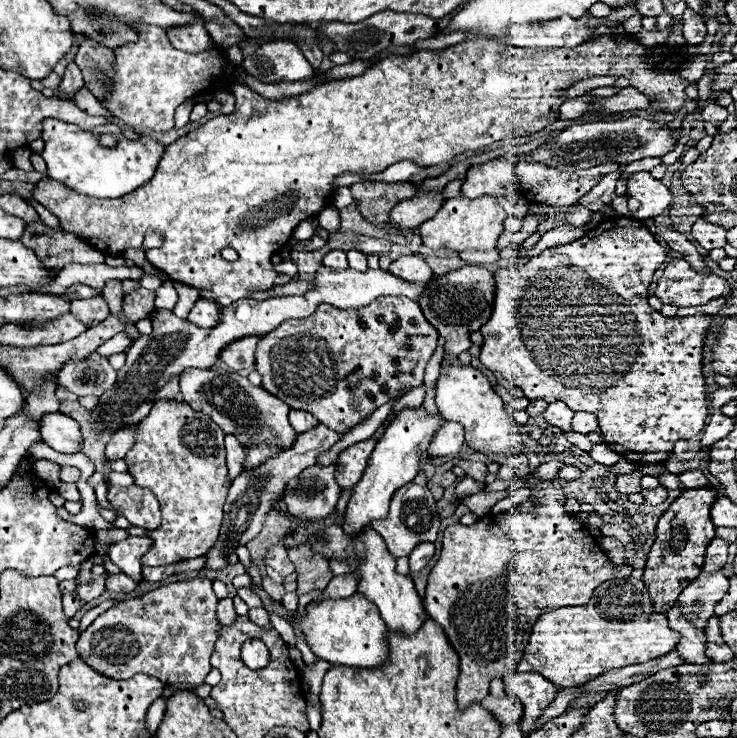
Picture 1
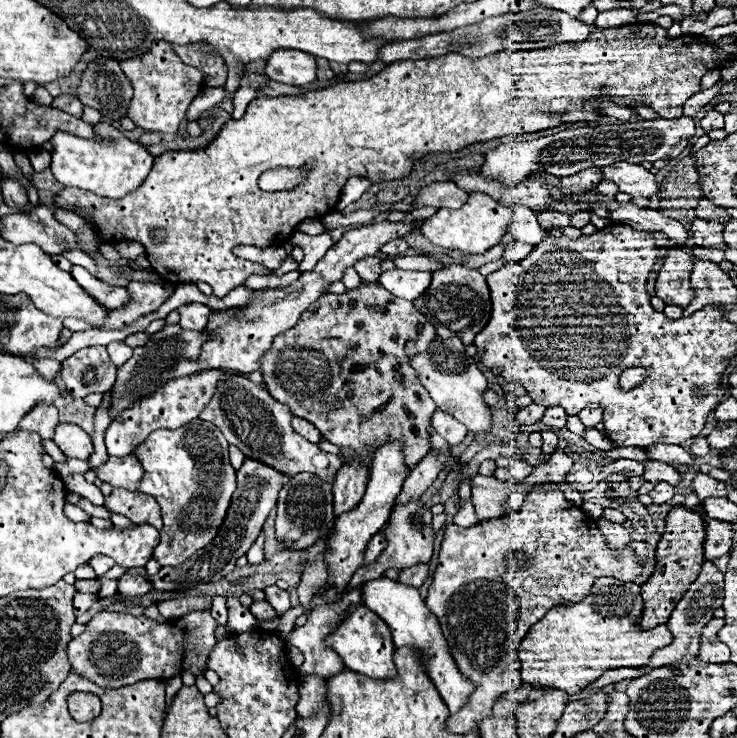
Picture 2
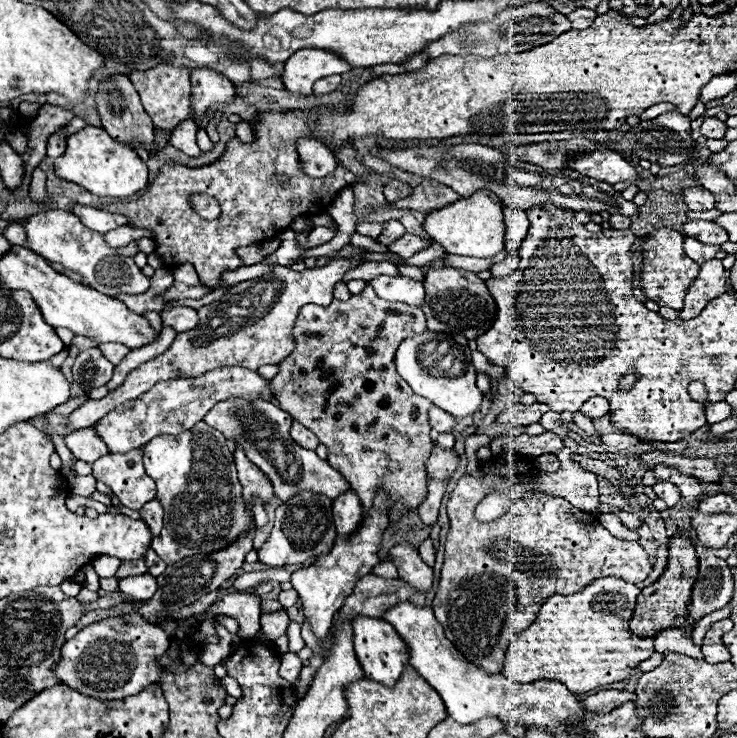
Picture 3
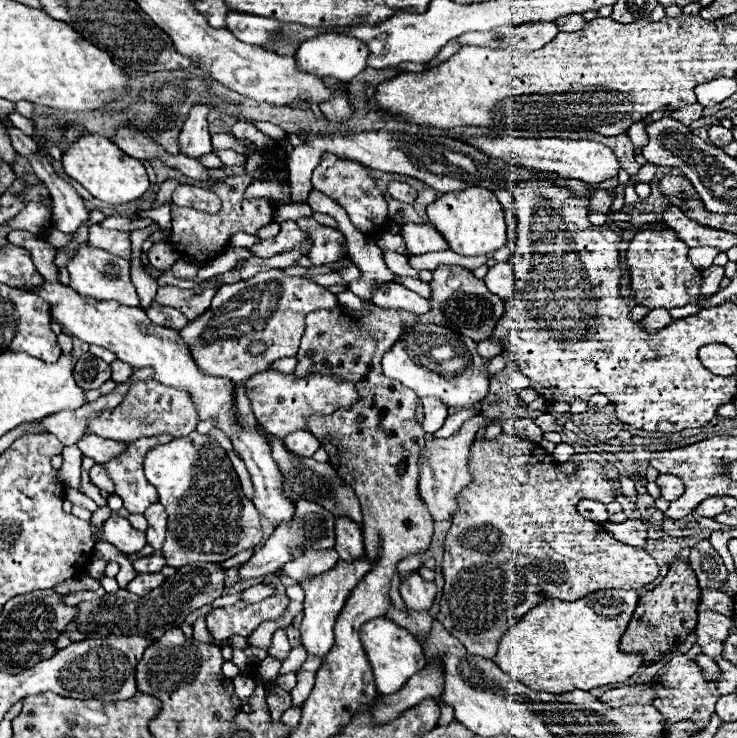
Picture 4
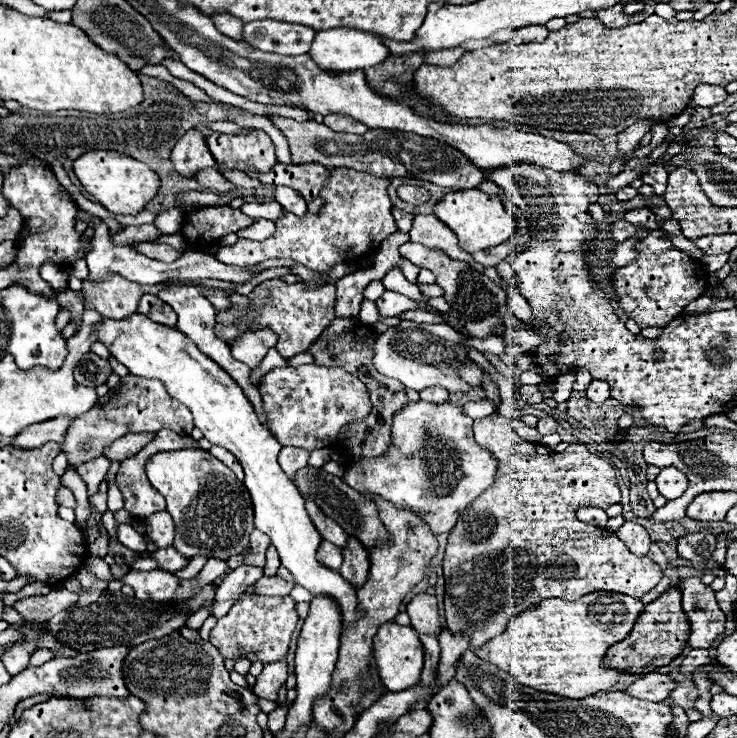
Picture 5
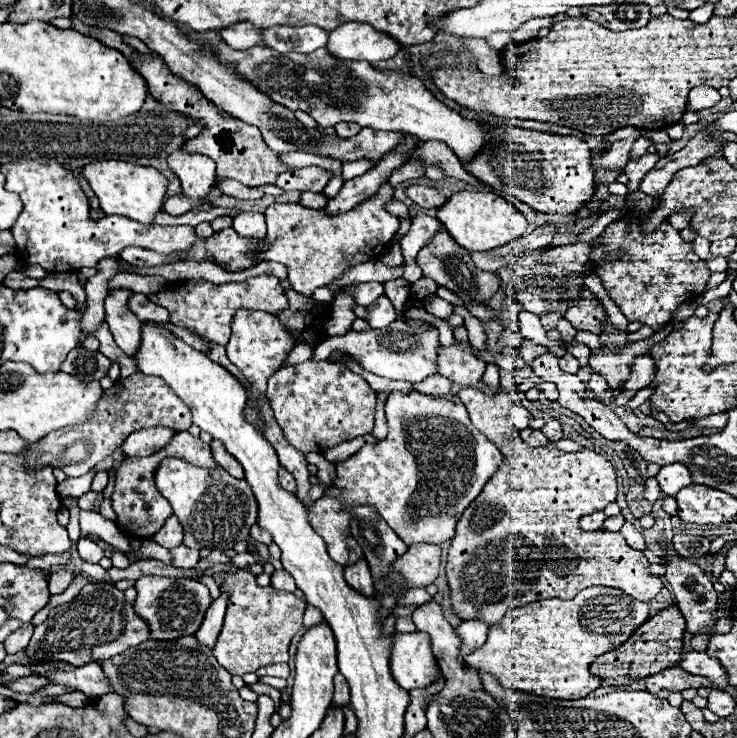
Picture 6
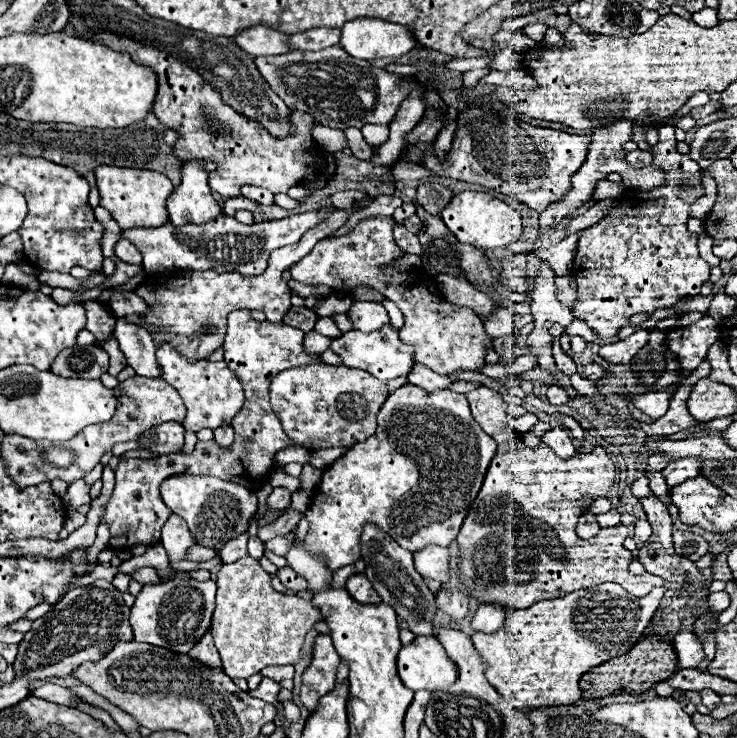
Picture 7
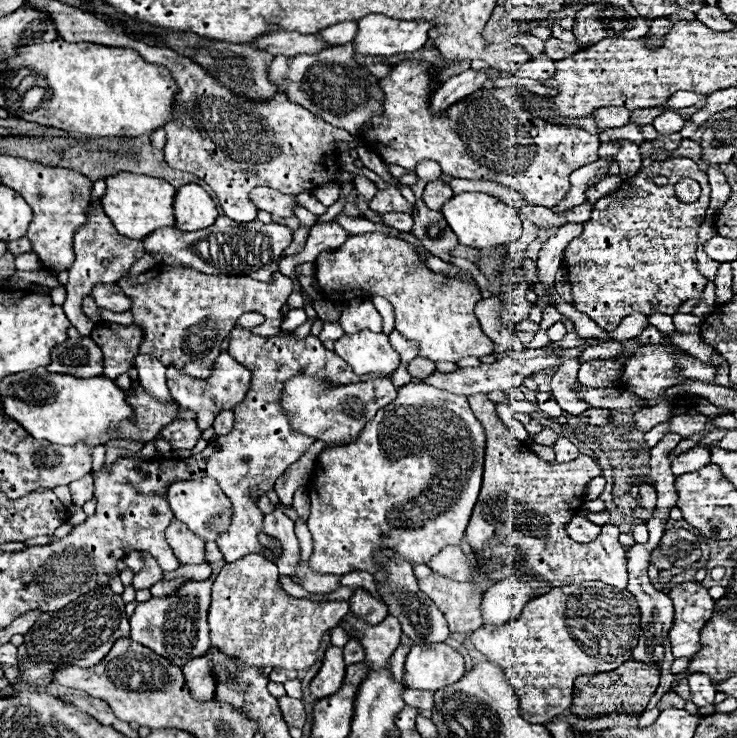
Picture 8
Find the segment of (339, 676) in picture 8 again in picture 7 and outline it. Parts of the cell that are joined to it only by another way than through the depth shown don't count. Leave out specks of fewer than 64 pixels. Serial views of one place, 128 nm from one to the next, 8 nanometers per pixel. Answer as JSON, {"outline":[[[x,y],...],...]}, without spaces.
{"outline":[[[320,634],[314,640],[314,658],[302,676],[302,690],[300,690],[300,700],[310,712],[314,712],[318,700],[324,694],[332,692],[332,688],[336,686],[338,664],[340,656],[332,646],[330,636]]]}

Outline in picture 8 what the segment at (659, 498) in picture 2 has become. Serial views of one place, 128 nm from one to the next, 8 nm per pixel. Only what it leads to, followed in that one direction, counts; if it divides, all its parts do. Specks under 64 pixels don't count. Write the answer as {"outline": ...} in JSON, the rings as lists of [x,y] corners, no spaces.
{"outline":[[[698,444],[672,460],[672,472],[676,476],[680,472],[696,472],[704,468],[704,464],[710,464],[710,450],[708,450],[708,444]]]}

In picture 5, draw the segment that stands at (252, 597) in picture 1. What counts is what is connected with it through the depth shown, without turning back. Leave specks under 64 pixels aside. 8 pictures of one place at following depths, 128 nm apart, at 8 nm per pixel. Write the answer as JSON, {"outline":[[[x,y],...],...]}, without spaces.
{"outline":[[[286,658],[280,660],[280,662],[272,662],[272,664],[266,664],[262,674],[258,676],[252,692],[262,698],[262,700],[272,700],[276,702],[278,698],[278,690],[280,686],[286,682],[288,678],[288,666],[286,666]]]}

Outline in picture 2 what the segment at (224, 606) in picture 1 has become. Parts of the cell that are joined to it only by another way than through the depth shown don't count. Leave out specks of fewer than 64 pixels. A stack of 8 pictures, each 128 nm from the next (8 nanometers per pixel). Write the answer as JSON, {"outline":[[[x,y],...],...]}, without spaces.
{"outline":[[[228,598],[228,630],[232,634],[236,632],[256,632],[260,630],[258,620],[250,614],[250,608],[240,604],[238,598]]]}

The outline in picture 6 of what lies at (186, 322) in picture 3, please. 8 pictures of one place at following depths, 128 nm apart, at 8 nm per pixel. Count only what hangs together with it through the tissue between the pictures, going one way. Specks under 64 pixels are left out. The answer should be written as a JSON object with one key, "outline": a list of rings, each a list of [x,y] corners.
{"outline":[[[134,294],[128,298],[128,308],[144,322],[168,322],[168,310],[150,302],[144,294]]]}

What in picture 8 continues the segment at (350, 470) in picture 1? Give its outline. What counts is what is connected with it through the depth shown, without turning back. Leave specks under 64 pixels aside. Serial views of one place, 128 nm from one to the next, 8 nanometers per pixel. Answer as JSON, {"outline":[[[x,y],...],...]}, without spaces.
{"outline":[[[362,588],[354,590],[354,596],[350,598],[350,612],[360,620],[364,620],[370,626],[380,624],[386,616],[388,616],[388,606],[380,600],[376,600],[374,596],[370,596],[368,592],[364,592]]]}

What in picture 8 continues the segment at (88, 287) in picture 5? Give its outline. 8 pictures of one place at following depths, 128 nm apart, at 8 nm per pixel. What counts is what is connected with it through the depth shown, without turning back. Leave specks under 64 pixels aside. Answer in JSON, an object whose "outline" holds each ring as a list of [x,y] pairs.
{"outline":[[[138,354],[134,360],[134,366],[138,370],[140,384],[150,396],[154,396],[160,402],[172,402],[172,396],[166,386],[166,368],[156,358]]]}

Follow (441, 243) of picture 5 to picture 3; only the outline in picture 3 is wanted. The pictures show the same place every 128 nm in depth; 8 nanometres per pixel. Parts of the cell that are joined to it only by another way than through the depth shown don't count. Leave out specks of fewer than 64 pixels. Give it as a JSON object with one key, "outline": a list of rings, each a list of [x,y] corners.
{"outline":[[[406,232],[398,242],[394,242],[394,244],[390,246],[390,250],[394,250],[396,254],[400,254],[400,256],[404,256],[404,258],[410,258],[410,256],[414,256],[414,254],[426,250],[428,246],[432,246],[430,240],[424,240],[424,238],[420,238],[420,236],[414,236],[414,234],[408,234],[408,232]]]}

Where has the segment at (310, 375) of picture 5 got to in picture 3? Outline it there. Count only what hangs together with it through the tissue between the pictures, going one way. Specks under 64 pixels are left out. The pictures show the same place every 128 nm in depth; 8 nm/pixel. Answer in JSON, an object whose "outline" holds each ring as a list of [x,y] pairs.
{"outline":[[[222,368],[214,372],[206,372],[198,378],[178,378],[178,380],[166,380],[144,392],[144,396],[138,396],[136,400],[130,400],[128,404],[120,404],[120,408],[114,408],[96,424],[98,436],[108,444],[110,452],[128,452],[134,448],[140,448],[148,444],[154,436],[162,434],[180,434],[190,430],[194,424],[198,424],[208,410],[222,400],[228,400],[232,396],[242,396],[246,400],[268,400],[274,402],[274,392],[270,390],[270,380],[262,378],[258,372],[252,372],[248,368]]]}

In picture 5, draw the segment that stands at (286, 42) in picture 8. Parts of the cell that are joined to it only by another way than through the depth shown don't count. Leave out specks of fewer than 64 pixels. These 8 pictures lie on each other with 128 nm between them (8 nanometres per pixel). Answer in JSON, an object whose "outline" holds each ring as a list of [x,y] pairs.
{"outline":[[[216,14],[216,16],[212,16],[212,20],[214,20],[216,28],[218,28],[224,36],[228,36],[228,38],[232,38],[232,40],[244,40],[244,34],[242,34],[244,22],[242,22],[242,20],[238,20],[238,18],[234,18],[234,16],[228,16],[228,14]]]}

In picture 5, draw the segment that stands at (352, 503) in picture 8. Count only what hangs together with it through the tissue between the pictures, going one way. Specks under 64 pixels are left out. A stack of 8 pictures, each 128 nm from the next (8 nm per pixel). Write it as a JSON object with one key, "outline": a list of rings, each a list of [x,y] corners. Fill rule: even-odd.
{"outline":[[[424,400],[408,402],[404,408],[400,408],[394,414],[390,448],[378,458],[368,458],[368,460],[364,458],[364,460],[358,460],[356,464],[346,466],[342,480],[354,490],[372,492],[384,498],[386,502],[394,504],[396,508],[412,510],[424,524],[428,524],[428,528],[436,536],[450,532],[460,512],[470,502],[474,502],[476,496],[480,496],[488,486],[492,486],[496,478],[498,460],[492,456],[492,452],[488,452],[474,440],[472,422],[474,420],[462,412],[462,406],[452,402],[444,402],[444,404],[432,404]],[[320,544],[320,548],[318,548],[318,558],[322,560],[324,566],[334,568],[334,570],[338,570],[338,568],[342,566],[342,560],[344,560],[342,548],[336,546],[336,544]]]}

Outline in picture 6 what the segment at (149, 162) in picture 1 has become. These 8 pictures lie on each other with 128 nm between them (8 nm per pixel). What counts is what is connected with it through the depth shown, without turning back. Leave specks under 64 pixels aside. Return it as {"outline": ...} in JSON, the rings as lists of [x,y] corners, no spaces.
{"outline":[[[102,160],[84,166],[94,194],[100,200],[100,208],[108,216],[126,216],[140,224],[154,224],[156,214],[162,210],[168,180],[154,168],[136,168],[136,164],[124,164],[120,160]]]}

